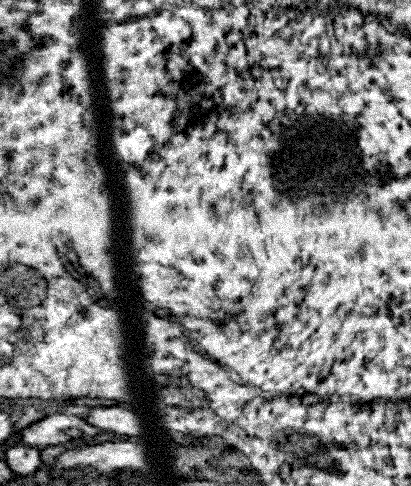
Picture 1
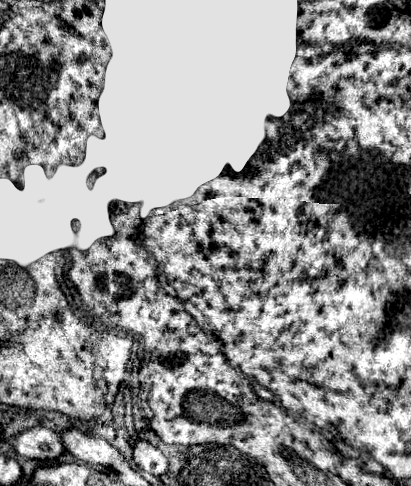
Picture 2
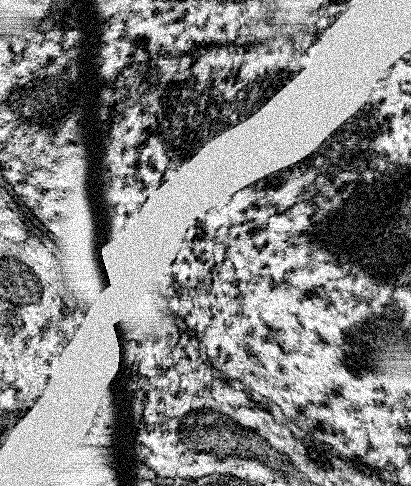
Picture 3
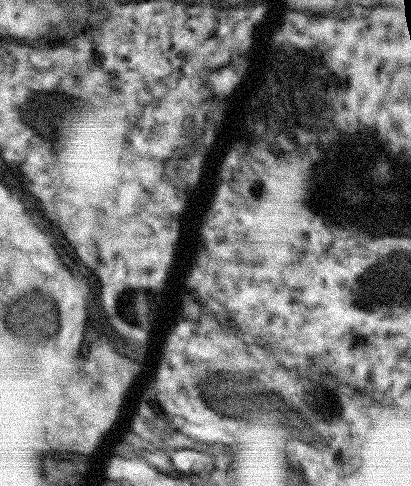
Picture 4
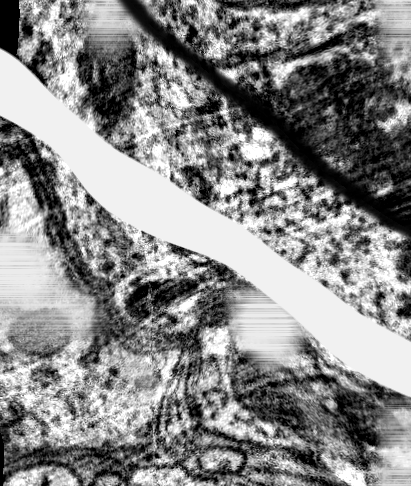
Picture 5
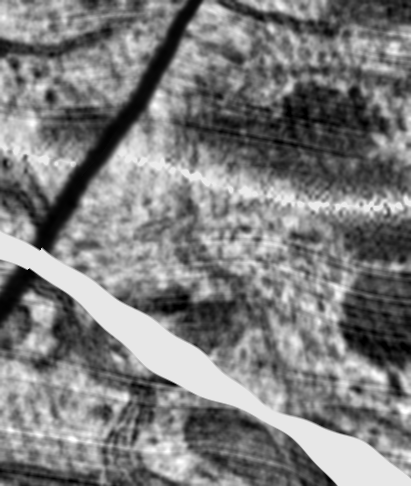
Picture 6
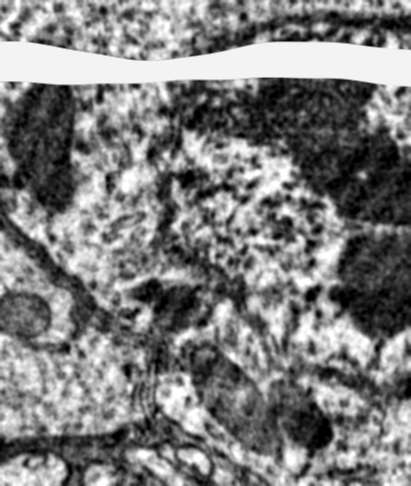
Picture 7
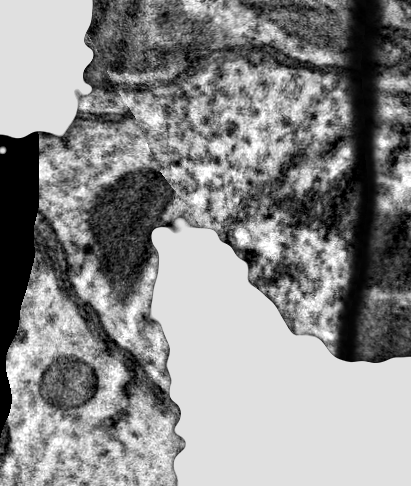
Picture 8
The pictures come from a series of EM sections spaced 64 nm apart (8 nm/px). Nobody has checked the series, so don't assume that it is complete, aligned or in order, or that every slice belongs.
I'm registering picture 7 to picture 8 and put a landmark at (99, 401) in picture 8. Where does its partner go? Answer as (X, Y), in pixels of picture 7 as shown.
(53, 329)

